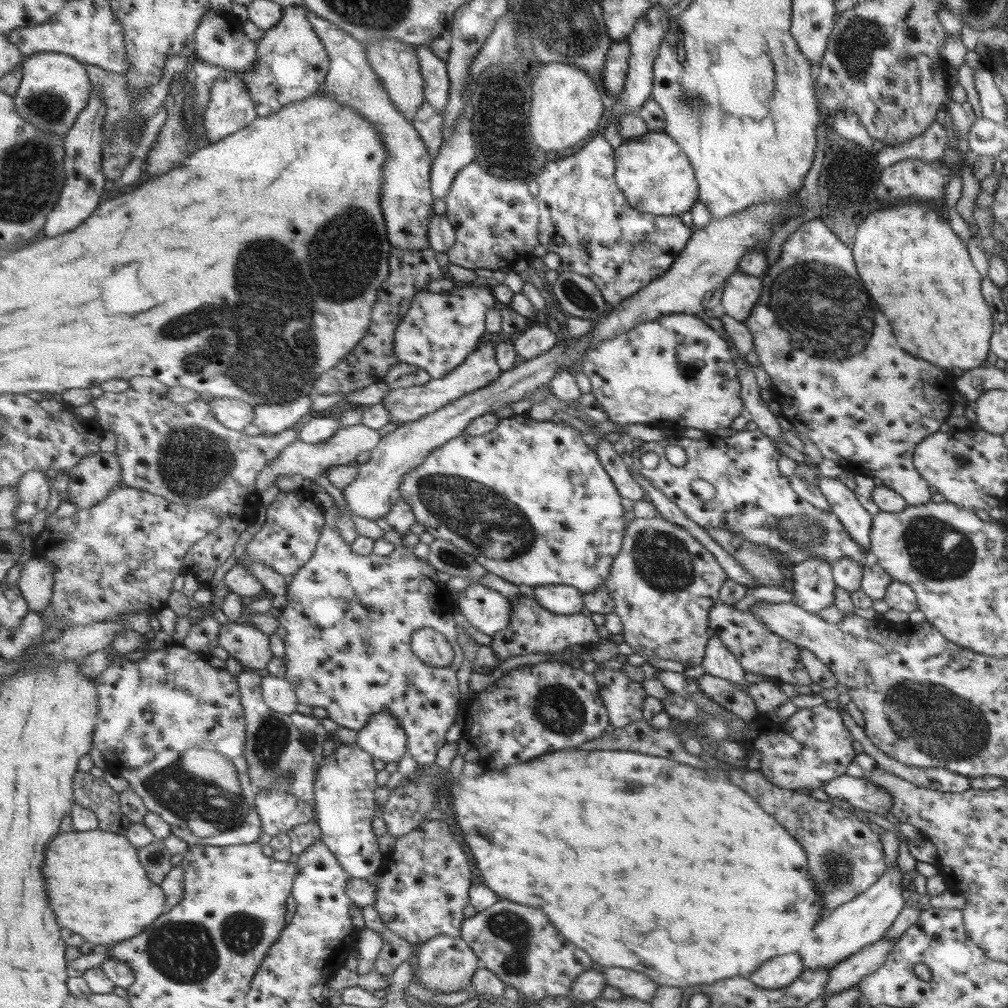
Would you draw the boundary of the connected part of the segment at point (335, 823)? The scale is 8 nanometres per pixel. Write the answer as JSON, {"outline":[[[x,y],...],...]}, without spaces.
{"outline":[[[357,742],[337,744],[333,754],[323,757],[314,782],[316,821],[323,833],[322,841],[337,855],[351,878],[367,878],[383,865],[385,853],[379,849],[379,838],[373,832],[377,771],[373,755],[365,752]]]}

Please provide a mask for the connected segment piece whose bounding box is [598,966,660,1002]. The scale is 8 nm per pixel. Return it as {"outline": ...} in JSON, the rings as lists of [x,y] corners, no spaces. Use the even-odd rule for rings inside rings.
{"outline":[[[620,966],[598,967],[609,985],[617,988],[623,995],[639,998],[641,1001],[651,1002],[660,986],[655,980],[637,970]]]}

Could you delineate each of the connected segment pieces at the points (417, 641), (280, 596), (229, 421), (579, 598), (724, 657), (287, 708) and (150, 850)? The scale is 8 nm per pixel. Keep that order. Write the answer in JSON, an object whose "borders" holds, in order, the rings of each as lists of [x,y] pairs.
{"borders":[[[[425,627],[413,633],[412,650],[421,661],[439,668],[447,668],[456,660],[448,638],[433,627]]],[[[253,561],[247,569],[250,574],[253,574],[259,580],[265,592],[273,594],[273,606],[280,610],[287,607],[289,598],[287,598],[288,586],[285,586],[285,583],[288,584],[289,580],[283,574],[259,561]]],[[[215,398],[211,401],[207,401],[207,404],[211,406],[215,418],[231,428],[231,430],[237,430],[237,432],[243,432],[245,428],[248,428],[253,422],[255,417],[255,406],[251,406],[249,402],[245,400],[233,400],[233,398]]],[[[543,585],[534,588],[535,598],[541,606],[555,614],[575,614],[587,612],[585,594],[568,585]]],[[[707,630],[709,638],[707,649],[704,651],[704,659],[701,662],[701,668],[705,673],[727,679],[727,682],[735,684],[746,692],[748,676],[745,674],[742,666],[739,666],[737,660],[721,645],[717,636],[711,636],[713,632]]],[[[264,673],[262,681],[262,690],[264,698],[275,712],[283,714],[293,714],[297,712],[299,698],[297,696],[293,683],[286,677],[277,677]]],[[[155,839],[155,842],[145,846],[139,851],[140,863],[145,866],[149,878],[153,884],[161,884],[167,874],[171,872],[172,854],[167,851],[167,846],[163,839]]]]}

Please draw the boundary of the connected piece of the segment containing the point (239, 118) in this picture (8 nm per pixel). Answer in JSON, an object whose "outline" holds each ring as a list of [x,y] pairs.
{"outline":[[[227,72],[213,84],[212,96],[208,110],[204,113],[205,138],[210,143],[219,142],[220,139],[236,133],[249,126],[257,117],[256,104],[249,97],[249,90],[238,76],[238,72]]]}

